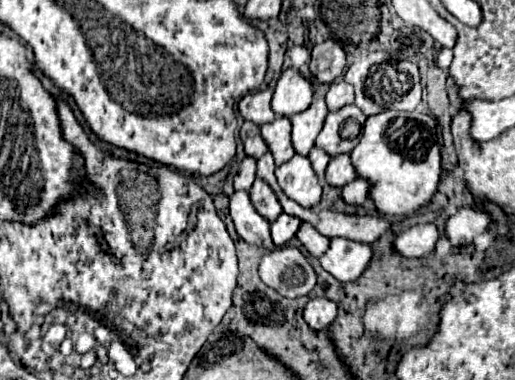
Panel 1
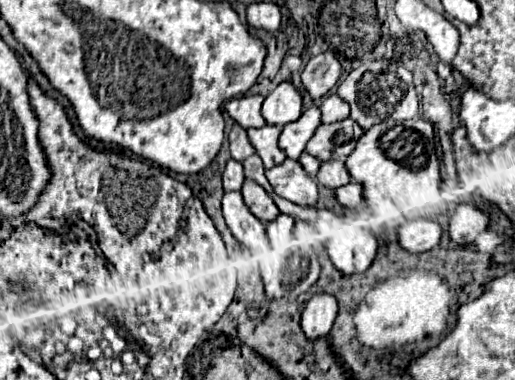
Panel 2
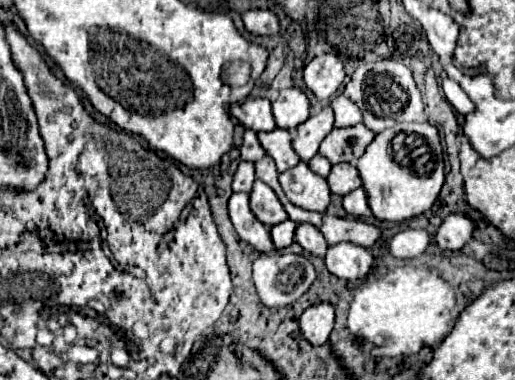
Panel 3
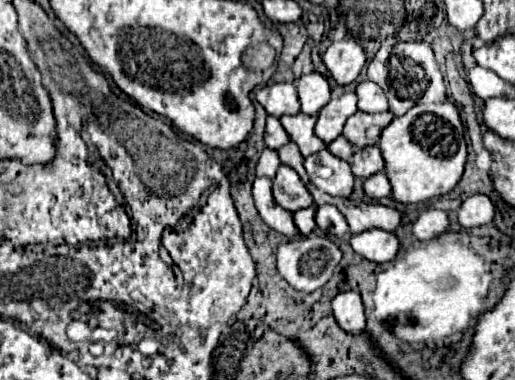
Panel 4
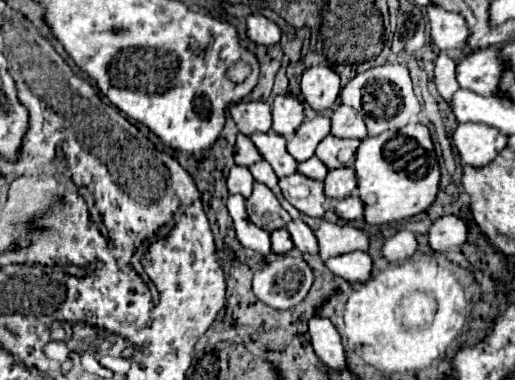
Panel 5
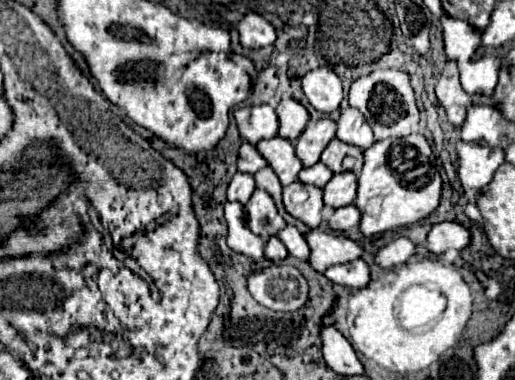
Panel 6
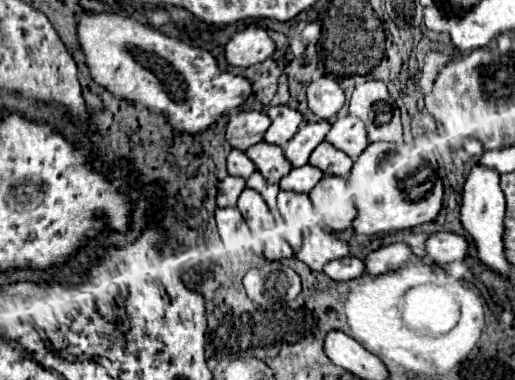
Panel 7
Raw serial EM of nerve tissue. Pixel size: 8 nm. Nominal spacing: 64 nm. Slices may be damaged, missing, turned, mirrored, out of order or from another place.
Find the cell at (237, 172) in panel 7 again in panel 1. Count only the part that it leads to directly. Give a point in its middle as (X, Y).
(254, 144)

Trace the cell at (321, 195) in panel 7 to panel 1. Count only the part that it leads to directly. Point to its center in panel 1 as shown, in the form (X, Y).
(340, 171)

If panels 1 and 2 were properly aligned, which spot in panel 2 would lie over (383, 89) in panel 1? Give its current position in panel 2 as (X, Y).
(379, 96)

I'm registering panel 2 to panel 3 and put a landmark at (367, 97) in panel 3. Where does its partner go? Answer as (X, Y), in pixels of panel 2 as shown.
(359, 99)

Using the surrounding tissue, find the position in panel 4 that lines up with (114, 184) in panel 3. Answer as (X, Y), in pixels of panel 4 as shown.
(138, 170)

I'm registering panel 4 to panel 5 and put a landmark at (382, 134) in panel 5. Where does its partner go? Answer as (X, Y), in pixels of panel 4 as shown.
(409, 114)

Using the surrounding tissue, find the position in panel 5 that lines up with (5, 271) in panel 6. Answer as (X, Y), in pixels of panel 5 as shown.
(6, 279)

